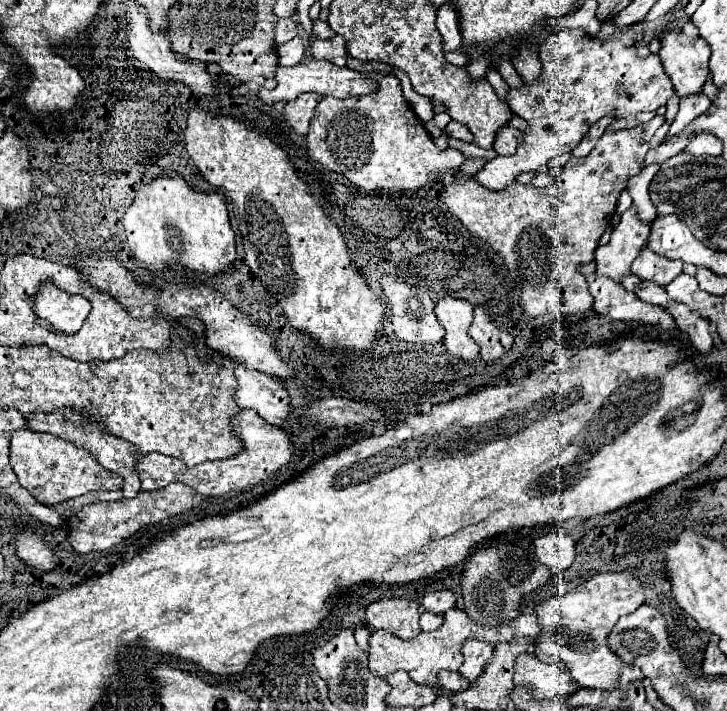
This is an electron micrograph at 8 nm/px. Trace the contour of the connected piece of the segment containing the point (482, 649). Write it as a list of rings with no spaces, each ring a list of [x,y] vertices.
[[[470,639],[464,643],[462,653],[464,653],[464,663],[460,667],[460,675],[466,677],[470,683],[476,683],[488,661],[492,659],[492,645],[480,641],[480,639]]]

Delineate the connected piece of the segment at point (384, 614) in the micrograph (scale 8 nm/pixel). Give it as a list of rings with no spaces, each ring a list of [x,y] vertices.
[[[382,599],[368,607],[366,611],[368,625],[372,631],[384,629],[394,633],[400,639],[412,639],[422,629],[418,625],[418,603],[408,599]]]

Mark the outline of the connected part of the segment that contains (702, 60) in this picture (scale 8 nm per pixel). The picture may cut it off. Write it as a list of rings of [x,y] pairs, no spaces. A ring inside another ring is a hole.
[[[664,33],[660,39],[660,59],[670,75],[674,89],[680,97],[698,95],[704,91],[704,83],[708,79],[708,59],[710,49],[700,39],[688,39],[682,33]]]

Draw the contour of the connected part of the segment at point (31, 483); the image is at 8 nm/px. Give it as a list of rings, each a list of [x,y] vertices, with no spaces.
[[[20,429],[12,435],[10,463],[20,485],[26,487],[44,505],[56,505],[88,491],[122,489],[124,485],[118,473],[104,469],[98,461],[92,459],[92,455],[84,453],[84,449],[70,445],[62,437],[50,433],[36,433],[30,429]]]

